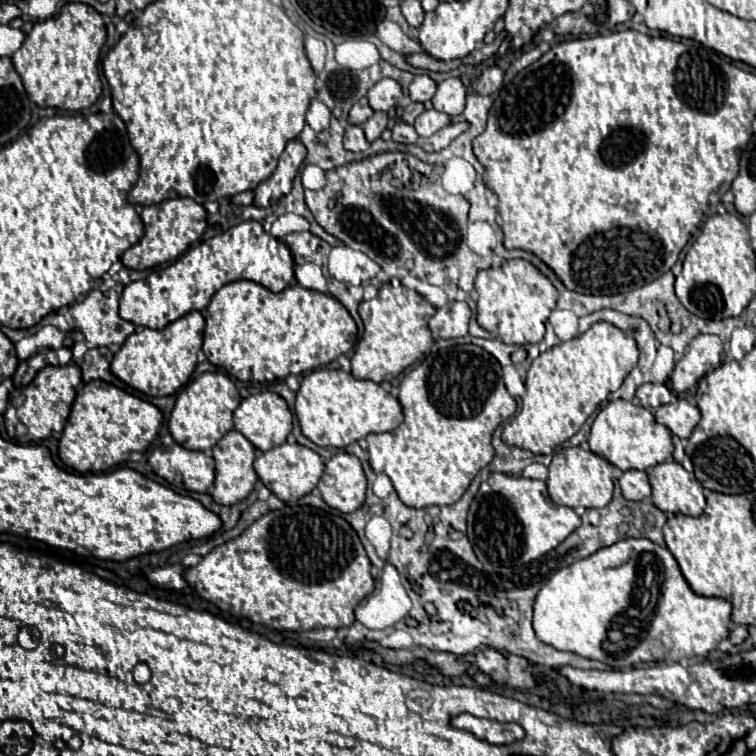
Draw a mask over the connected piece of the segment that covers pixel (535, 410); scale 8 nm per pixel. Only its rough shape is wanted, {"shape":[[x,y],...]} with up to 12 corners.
{"shape":[[611,323],[541,353],[509,447],[553,453],[637,365]]}

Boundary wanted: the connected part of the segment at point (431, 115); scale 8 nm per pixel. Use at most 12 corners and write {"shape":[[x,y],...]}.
{"shape":[[425,109],[415,119],[419,137],[431,137],[451,123],[447,113]]}

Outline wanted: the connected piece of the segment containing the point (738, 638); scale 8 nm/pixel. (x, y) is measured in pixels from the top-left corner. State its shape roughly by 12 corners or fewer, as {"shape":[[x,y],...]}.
{"shape":[[731,625],[729,641],[739,645],[749,637],[745,625]]}

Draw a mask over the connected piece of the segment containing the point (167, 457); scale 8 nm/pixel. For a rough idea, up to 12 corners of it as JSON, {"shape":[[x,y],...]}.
{"shape":[[177,443],[149,455],[177,489],[207,493],[215,461]]}

